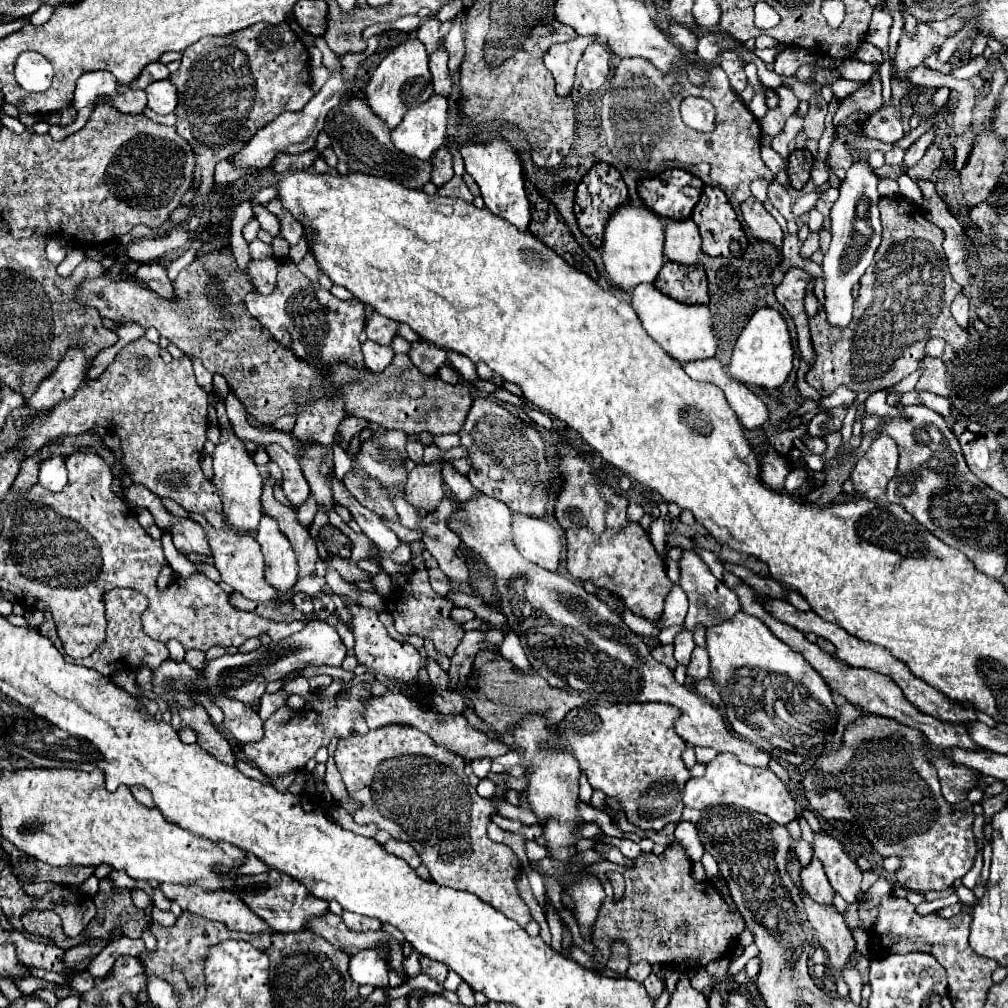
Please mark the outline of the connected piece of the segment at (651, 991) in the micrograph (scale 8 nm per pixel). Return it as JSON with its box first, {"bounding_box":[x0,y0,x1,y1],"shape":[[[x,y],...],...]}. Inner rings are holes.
{"bounding_box":[643,975,663,1000],"shape":[[[653,975],[653,981],[645,981],[643,985],[645,985],[647,993],[654,1000],[663,993],[663,981],[661,981],[657,975]]]}

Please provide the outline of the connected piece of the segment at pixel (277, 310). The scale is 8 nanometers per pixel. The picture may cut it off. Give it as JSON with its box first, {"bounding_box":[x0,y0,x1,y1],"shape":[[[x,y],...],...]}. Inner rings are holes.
{"bounding_box":[247,259,365,369],"shape":[[[279,259],[277,285],[273,293],[267,297],[259,293],[249,293],[247,307],[251,315],[259,319],[265,329],[271,331],[273,339],[291,349],[295,357],[325,369],[335,363],[347,363],[355,369],[363,369],[361,343],[357,341],[359,333],[365,327],[363,303],[357,299],[341,301],[331,291],[313,287],[311,281],[297,269],[297,263],[293,263],[291,259]]]}

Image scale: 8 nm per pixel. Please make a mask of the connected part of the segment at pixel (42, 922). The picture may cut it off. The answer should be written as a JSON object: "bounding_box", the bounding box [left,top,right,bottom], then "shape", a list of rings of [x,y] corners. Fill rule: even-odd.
{"bounding_box":[23,911,85,949],"shape":[[[29,911],[23,915],[23,927],[27,933],[31,935],[41,935],[41,937],[49,937],[55,945],[61,943],[61,947],[69,949],[75,947],[79,943],[85,941],[85,937],[65,937],[59,933],[59,917],[51,911]]]}

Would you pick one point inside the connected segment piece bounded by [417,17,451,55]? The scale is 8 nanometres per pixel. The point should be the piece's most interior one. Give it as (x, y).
(431, 32)

